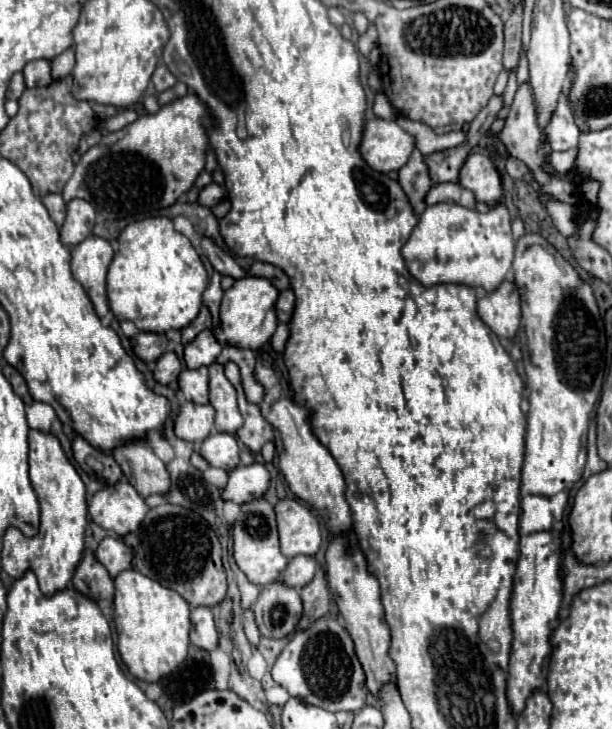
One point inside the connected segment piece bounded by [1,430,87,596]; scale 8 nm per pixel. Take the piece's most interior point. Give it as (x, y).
(54, 554)

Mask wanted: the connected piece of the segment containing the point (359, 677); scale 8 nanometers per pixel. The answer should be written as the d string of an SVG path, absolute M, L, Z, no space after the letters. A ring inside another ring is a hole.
M319 618L307 630L301 630L285 646L273 666L273 680L291 696L329 712L359 710L365 706L365 674L353 650L353 640L335 618Z

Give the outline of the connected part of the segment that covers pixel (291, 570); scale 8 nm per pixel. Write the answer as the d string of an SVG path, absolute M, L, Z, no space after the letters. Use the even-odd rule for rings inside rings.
M297 556L297 558L289 560L289 564L281 572L279 580L285 582L287 586L299 590L311 582L311 578L315 576L315 570L317 570L317 562L313 556Z

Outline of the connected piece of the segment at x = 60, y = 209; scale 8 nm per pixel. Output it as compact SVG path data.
M47 194L41 200L43 200L45 208L49 210L49 216L55 220L55 224L61 226L65 220L65 202L63 202L61 194Z

